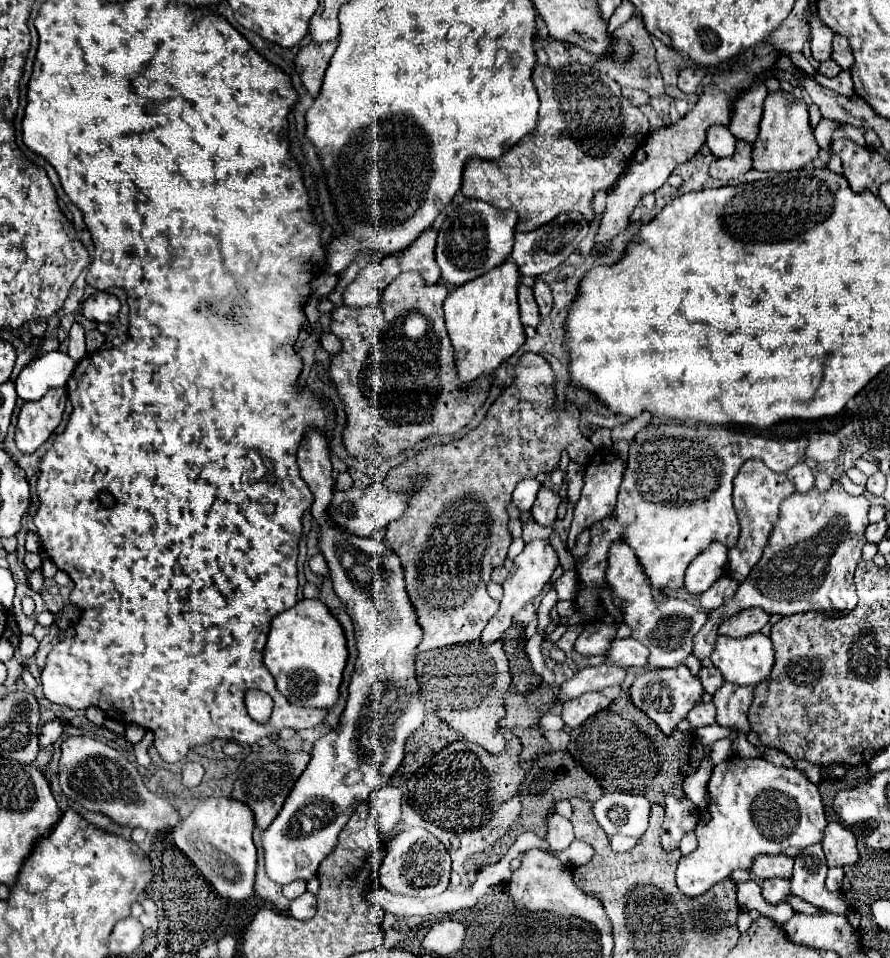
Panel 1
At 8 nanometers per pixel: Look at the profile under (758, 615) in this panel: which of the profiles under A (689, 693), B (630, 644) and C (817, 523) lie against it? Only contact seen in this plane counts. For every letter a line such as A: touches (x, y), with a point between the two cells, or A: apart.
A: apart
B: apart
C: touches (741, 611)

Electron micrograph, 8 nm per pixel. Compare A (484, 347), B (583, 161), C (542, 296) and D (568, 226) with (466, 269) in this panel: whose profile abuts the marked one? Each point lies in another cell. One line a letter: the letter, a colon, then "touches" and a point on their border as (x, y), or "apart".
A: touches (482, 274)
B: touches (497, 208)
C: apart
D: touches (513, 245)

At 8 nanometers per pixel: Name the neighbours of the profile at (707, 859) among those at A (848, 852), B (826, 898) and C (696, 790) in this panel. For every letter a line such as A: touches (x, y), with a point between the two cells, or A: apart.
A: touches (823, 832)
B: touches (805, 847)
C: touches (707, 790)

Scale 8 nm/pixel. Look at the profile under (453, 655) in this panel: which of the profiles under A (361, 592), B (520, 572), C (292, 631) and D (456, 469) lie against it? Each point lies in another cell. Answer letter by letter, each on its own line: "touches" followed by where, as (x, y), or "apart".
A: touches (417, 681)
B: touches (489, 644)
C: apart
D: touches (451, 645)

